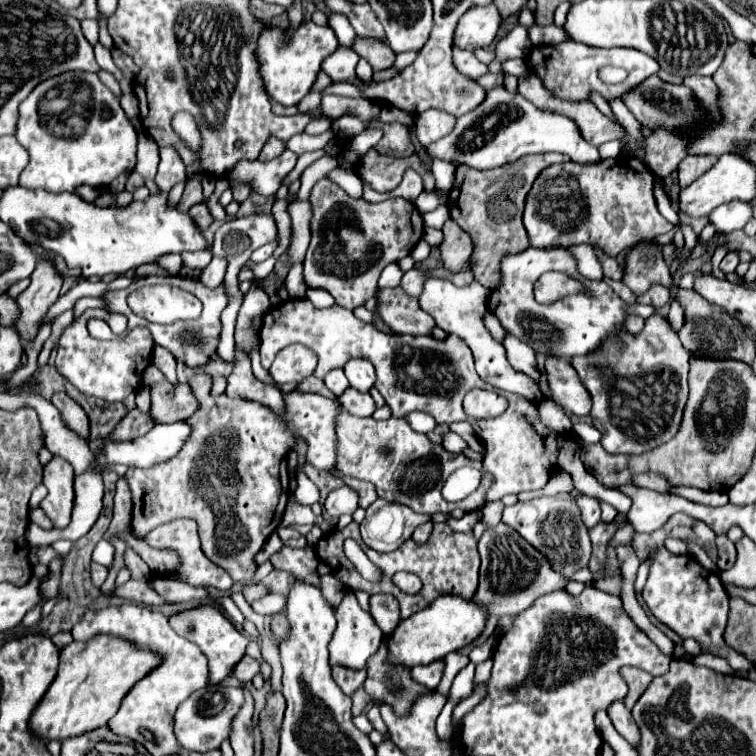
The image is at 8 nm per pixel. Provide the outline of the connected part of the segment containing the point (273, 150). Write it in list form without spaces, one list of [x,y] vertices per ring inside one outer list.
[[[272,136],[270,137],[270,143],[262,149],[262,153],[260,153],[258,159],[262,159],[262,161],[270,161],[270,159],[278,157],[284,149],[286,149],[286,143],[282,143],[282,141],[278,141],[277,138]]]

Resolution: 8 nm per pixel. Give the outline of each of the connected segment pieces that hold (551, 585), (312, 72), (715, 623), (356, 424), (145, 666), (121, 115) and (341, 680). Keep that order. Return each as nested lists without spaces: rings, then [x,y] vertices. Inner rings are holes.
[[[498,523],[496,527],[486,529],[484,535],[480,537],[478,551],[482,557],[482,567],[480,567],[480,585],[474,599],[486,603],[490,615],[498,615],[498,617],[518,615],[520,611],[528,609],[540,595],[566,589],[570,581],[590,583],[596,579],[596,575],[592,575],[588,567],[580,569],[570,579],[560,575],[560,571],[552,569],[546,555],[536,551],[536,547],[532,547],[520,533],[516,533],[506,523]]]
[[[304,21],[298,27],[292,41],[288,45],[284,45],[282,31],[272,29],[268,25],[258,41],[258,61],[260,61],[260,73],[264,79],[266,93],[286,107],[300,103],[300,99],[310,93],[310,89],[320,73],[322,61],[328,55],[332,55],[332,51],[336,51],[336,47],[338,47],[338,39],[336,39],[332,27],[320,27],[312,21]]]
[[[658,547],[652,551],[654,563],[648,573],[648,581],[642,589],[642,597],[652,611],[652,615],[666,623],[670,629],[674,629],[682,639],[696,639],[702,643],[704,653],[714,653],[724,659],[728,659],[730,667],[734,671],[748,671],[754,665],[734,649],[730,649],[724,639],[724,627],[728,617],[728,593],[722,587],[716,573],[710,573],[704,569],[692,555],[674,555],[666,551],[664,547]]]
[[[340,409],[336,431],[338,431],[338,459],[334,471],[374,483],[380,497],[408,505],[416,513],[450,513],[452,509],[462,509],[466,513],[474,511],[483,504],[486,491],[492,485],[492,475],[481,469],[482,481],[472,497],[466,497],[458,503],[446,503],[446,499],[440,493],[446,477],[450,477],[458,467],[464,465],[478,467],[478,461],[468,459],[462,453],[458,455],[448,453],[440,445],[432,443],[424,433],[412,431],[406,419],[388,419],[388,421],[376,421],[372,417],[360,419]],[[380,447],[388,447],[388,451],[380,453]]]
[[[96,635],[86,641],[72,641],[60,649],[60,667],[54,683],[36,707],[30,727],[44,739],[68,739],[104,727],[118,711],[130,687],[162,663],[162,655],[140,647],[124,637]]]
[[[64,73],[60,77],[42,81],[20,105],[20,121],[16,139],[30,153],[30,163],[20,175],[20,185],[28,189],[46,189],[50,193],[70,191],[74,193],[80,185],[90,187],[108,187],[112,179],[116,179],[124,171],[132,171],[136,165],[136,131],[132,129],[126,113],[120,107],[118,97],[98,79],[96,73]],[[66,81],[74,81],[78,85],[89,85],[92,97],[86,97],[76,85],[70,93],[72,109],[72,127],[56,119],[52,127],[52,113],[44,113],[40,109],[40,99],[54,87],[64,85]]]
[[[332,667],[332,677],[346,695],[352,695],[358,687],[362,687],[366,679],[366,669],[348,671],[348,667]]]

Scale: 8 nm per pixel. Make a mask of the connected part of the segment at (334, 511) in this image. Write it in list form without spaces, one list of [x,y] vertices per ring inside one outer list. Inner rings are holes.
[[[346,485],[340,489],[334,489],[328,495],[324,507],[326,507],[328,515],[334,519],[338,519],[342,515],[352,515],[358,509],[358,493]]]

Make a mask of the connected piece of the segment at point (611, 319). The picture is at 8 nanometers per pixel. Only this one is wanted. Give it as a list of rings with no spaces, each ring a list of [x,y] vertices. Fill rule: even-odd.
[[[528,247],[524,253],[506,255],[502,261],[502,281],[500,287],[490,295],[490,311],[500,319],[502,327],[508,329],[512,335],[522,339],[524,343],[532,345],[534,351],[542,355],[558,355],[564,359],[572,359],[576,355],[586,355],[600,347],[604,337],[614,335],[618,329],[624,327],[626,313],[636,313],[640,317],[650,317],[656,309],[652,305],[626,305],[610,285],[604,281],[588,281],[584,279],[578,269],[576,261],[570,253],[562,247],[556,249],[536,249]],[[546,271],[562,271],[572,279],[588,283],[588,295],[568,295],[568,299],[558,301],[554,305],[540,305],[536,303],[532,289],[538,277]]]

